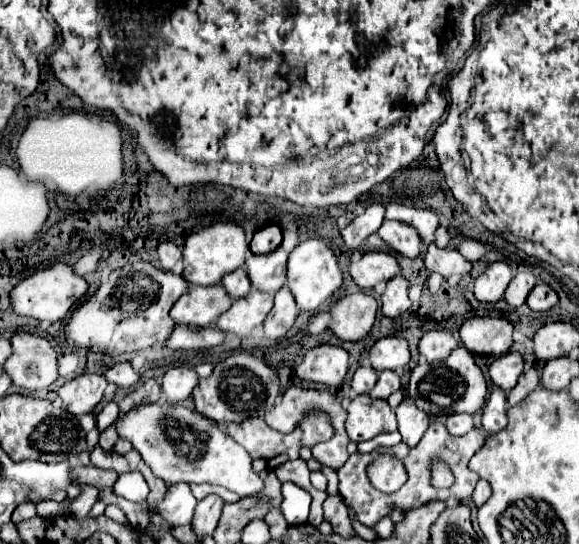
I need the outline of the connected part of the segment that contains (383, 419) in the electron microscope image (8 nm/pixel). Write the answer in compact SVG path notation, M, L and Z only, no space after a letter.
M357 395L347 409L347 433L355 443L373 439L379 433L397 431L395 413L383 399L371 399L369 395Z

